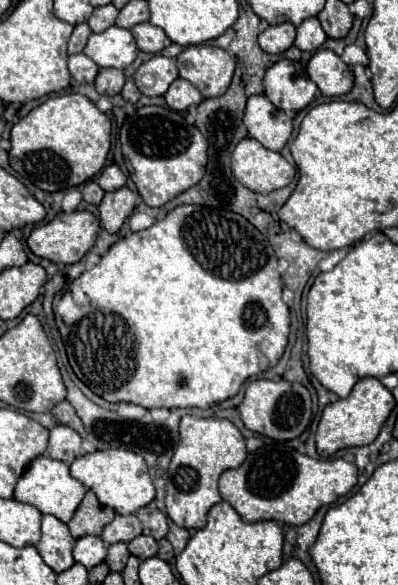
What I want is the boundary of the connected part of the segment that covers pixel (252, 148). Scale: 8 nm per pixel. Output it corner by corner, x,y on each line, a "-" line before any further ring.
246,137
232,153
232,173
244,187
256,193
272,193
286,187
294,179
296,169
280,153

